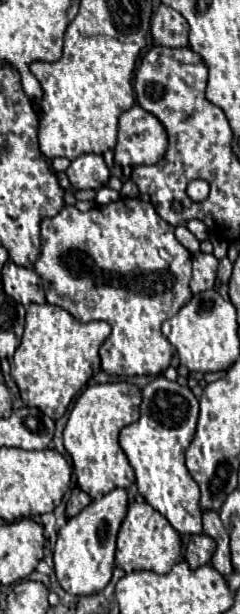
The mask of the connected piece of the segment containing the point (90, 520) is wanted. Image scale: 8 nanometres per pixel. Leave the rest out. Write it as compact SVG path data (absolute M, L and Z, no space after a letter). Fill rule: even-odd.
M115 488L105 494L101 500L93 500L85 506L77 516L69 518L67 524L59 530L55 544L55 574L61 588L69 594L95 594L103 590L113 572L115 560L115 538L119 526L127 512L127 492L123 488Z

